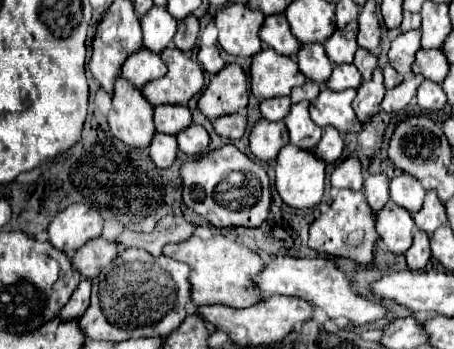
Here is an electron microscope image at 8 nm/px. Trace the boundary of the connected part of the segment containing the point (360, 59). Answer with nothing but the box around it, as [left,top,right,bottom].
[354,48,378,80]

